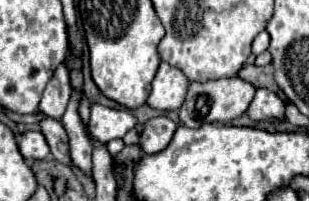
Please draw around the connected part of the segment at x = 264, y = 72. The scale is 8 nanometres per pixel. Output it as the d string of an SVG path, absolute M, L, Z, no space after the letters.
M271 64L261 66L261 68L259 68L259 66L243 66L237 74L239 74L243 80L251 82L255 88L257 88L257 86L265 86L265 88L273 90L277 96L281 96L281 98L285 100L281 88L277 86L277 82L275 82L275 78L273 78L273 66L271 66Z

